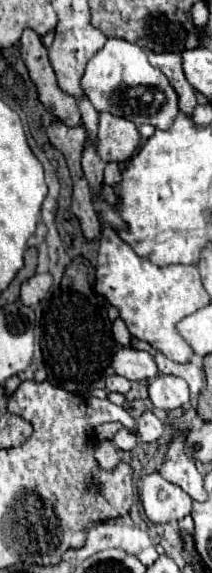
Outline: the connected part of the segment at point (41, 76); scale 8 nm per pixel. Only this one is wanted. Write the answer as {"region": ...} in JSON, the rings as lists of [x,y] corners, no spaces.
{"region":[[[25,29],[21,35],[21,59],[29,71],[31,81],[37,87],[37,95],[43,107],[59,121],[63,121],[67,127],[81,125],[77,99],[63,93],[57,87],[57,79],[47,57],[47,49],[43,47],[41,37],[31,29]]]}

